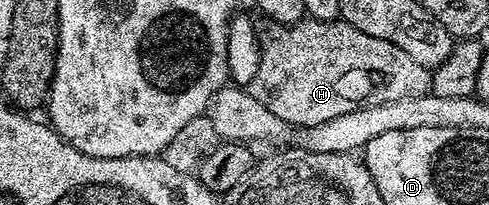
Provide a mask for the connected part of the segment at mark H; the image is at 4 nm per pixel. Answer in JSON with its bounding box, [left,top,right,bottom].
[248,19,431,127]

